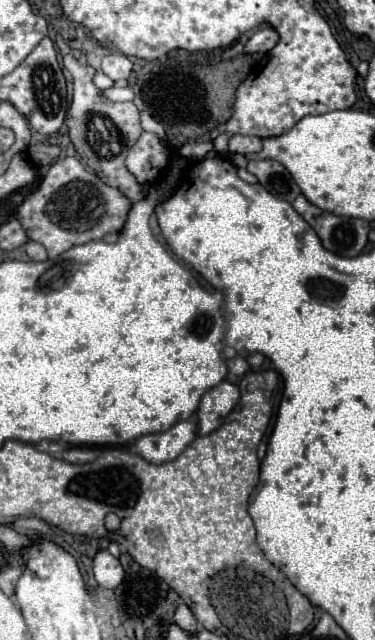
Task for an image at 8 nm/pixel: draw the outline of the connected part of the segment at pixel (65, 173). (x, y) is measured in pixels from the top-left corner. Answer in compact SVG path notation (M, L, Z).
M59 158L41 180L41 184L25 196L17 208L17 220L33 242L45 246L49 258L57 258L71 246L101 240L109 232L119 232L125 224L131 200L119 190L103 184L95 172L89 172L77 158Z

